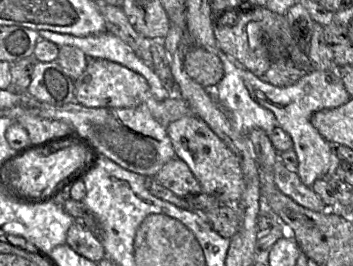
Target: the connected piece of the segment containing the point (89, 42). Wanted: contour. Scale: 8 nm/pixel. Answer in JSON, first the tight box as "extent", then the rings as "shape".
{"extent":[38,30,171,101],"shape":[[[39,30],[38,34],[40,38],[53,42],[58,47],[79,48],[88,59],[106,59],[140,74],[148,82],[152,100],[161,101],[171,96],[163,87],[153,67],[141,60],[129,46],[108,31],[83,37],[49,30]]]}

